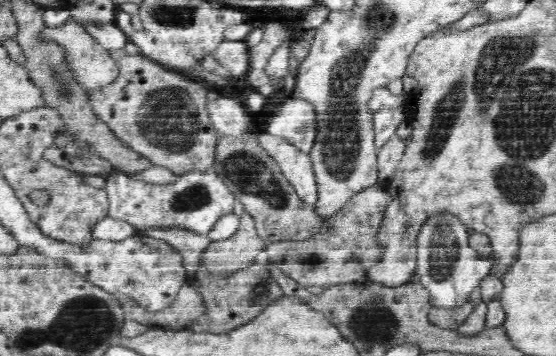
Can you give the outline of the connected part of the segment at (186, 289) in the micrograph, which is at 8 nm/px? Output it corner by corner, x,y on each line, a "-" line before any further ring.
183,286
177,294
175,302
157,313
143,309
137,304
135,298
120,297
120,299
126,319
132,319
151,327
187,328
187,324
202,312
202,298
193,289
193,286

